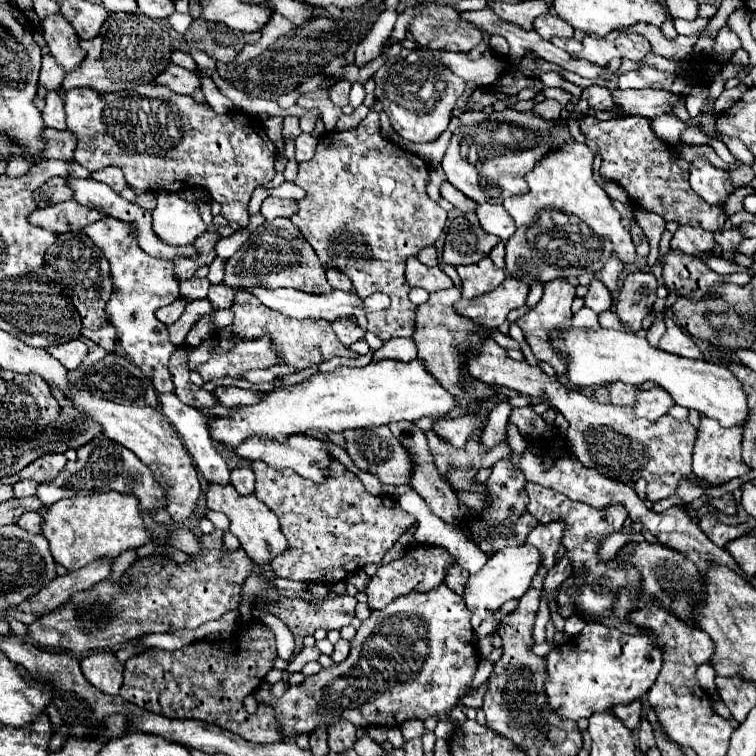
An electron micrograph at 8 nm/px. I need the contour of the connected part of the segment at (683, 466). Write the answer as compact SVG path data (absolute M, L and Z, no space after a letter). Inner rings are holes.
M484 339L480 355L470 355L466 365L468 373L482 383L502 385L518 391L520 395L548 401L570 423L566 431L568 449L584 467L598 469L602 475L622 483L636 483L644 477L648 481L646 495L650 501L660 501L674 495L682 477L706 485L702 479L692 475L692 447L696 441L696 429L688 421L676 421L670 415L662 415L656 421L636 419L636 415L632 415L632 407L616 407L610 403L602 405L578 389L568 389L558 381L558 377L546 375L538 365L510 359L506 349L502 349L494 339Z

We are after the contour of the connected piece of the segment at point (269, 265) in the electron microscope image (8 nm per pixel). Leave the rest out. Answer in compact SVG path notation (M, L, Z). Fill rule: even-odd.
M278 217L260 225L244 245L226 261L224 285L228 287L292 287L306 293L332 293L326 281L326 271L312 245L300 235L300 229L286 217Z

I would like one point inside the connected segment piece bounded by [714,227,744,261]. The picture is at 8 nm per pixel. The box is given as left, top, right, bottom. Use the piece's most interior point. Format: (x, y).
(727, 240)

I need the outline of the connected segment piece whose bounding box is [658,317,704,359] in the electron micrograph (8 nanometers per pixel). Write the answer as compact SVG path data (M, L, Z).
M664 317L664 321L666 321L666 333L658 345L662 351L672 353L672 355L680 355L680 357L704 359L702 351L694 343L694 339L682 327L678 327L670 317Z

